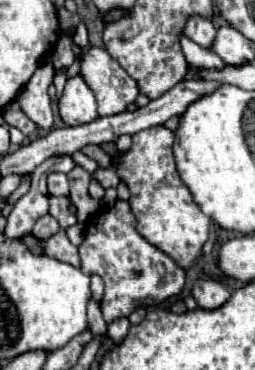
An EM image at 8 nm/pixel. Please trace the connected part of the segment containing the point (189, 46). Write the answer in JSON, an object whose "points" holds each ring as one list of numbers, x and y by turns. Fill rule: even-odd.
{"points":[[179,35,179,45,183,49,183,55,185,55,187,63,193,69,195,67,217,67,217,69,221,69,225,65,213,51,195,45,187,35]]}

